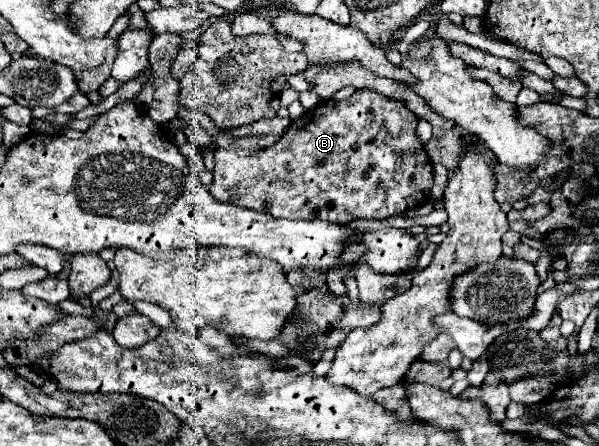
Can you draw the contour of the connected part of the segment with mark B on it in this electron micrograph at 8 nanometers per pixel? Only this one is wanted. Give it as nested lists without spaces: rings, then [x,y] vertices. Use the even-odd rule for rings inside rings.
[[[356,90],[342,102],[327,101],[308,110],[298,120],[292,120],[284,136],[270,148],[260,150],[214,150],[214,180],[210,194],[218,202],[266,212],[274,218],[288,220],[328,220],[328,222],[352,222],[356,218],[386,220],[392,216],[404,216],[410,208],[424,204],[430,198],[432,188],[432,164],[416,138],[414,130],[418,116],[410,112],[402,102],[386,98],[376,90]]]

